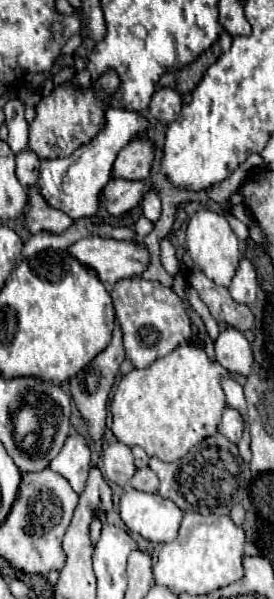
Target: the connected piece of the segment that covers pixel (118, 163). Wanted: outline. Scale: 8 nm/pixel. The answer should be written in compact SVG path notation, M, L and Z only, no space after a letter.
M133 138L113 164L113 178L123 180L147 180L153 162L153 144L145 138Z

